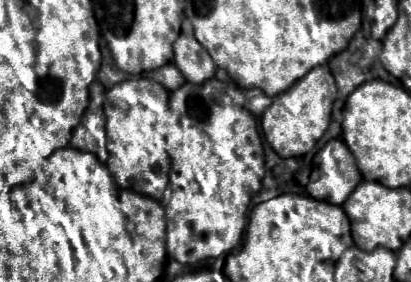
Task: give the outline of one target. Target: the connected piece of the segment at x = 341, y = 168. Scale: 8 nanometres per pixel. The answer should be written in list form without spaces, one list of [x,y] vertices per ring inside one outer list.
[[[329,140],[313,158],[307,194],[315,200],[343,204],[361,182],[361,172],[343,140]]]

